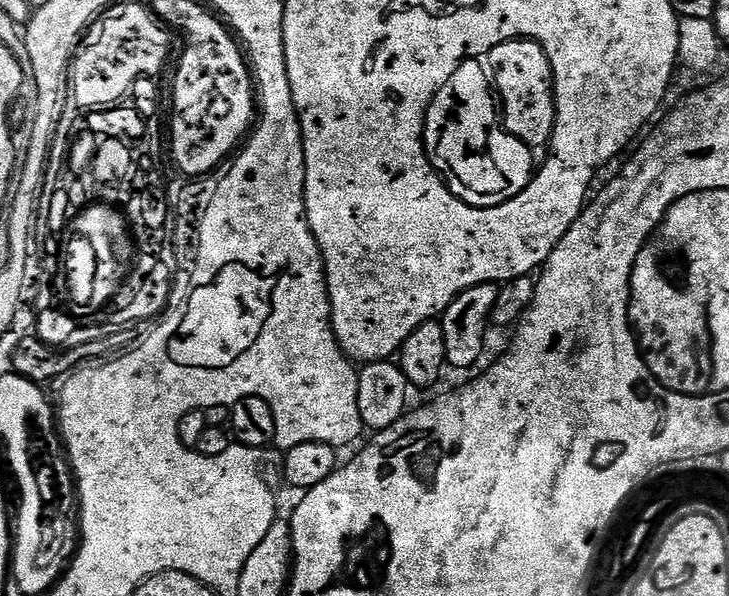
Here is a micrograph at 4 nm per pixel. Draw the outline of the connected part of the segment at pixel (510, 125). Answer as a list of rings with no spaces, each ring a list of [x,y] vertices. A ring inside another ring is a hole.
[[[523,38],[507,40],[488,52],[486,64],[500,103],[504,130],[533,150],[547,147],[556,125],[556,102],[552,63],[540,44]]]

